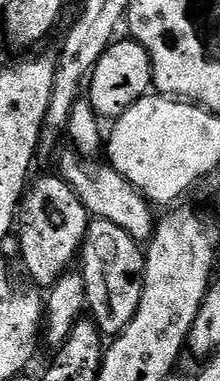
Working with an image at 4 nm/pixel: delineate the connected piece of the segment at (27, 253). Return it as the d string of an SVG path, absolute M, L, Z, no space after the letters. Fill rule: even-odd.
M59 175L44 176L29 183L18 209L18 232L20 228L20 256L24 259L24 268L37 289L52 289L77 263L89 223L86 206Z

